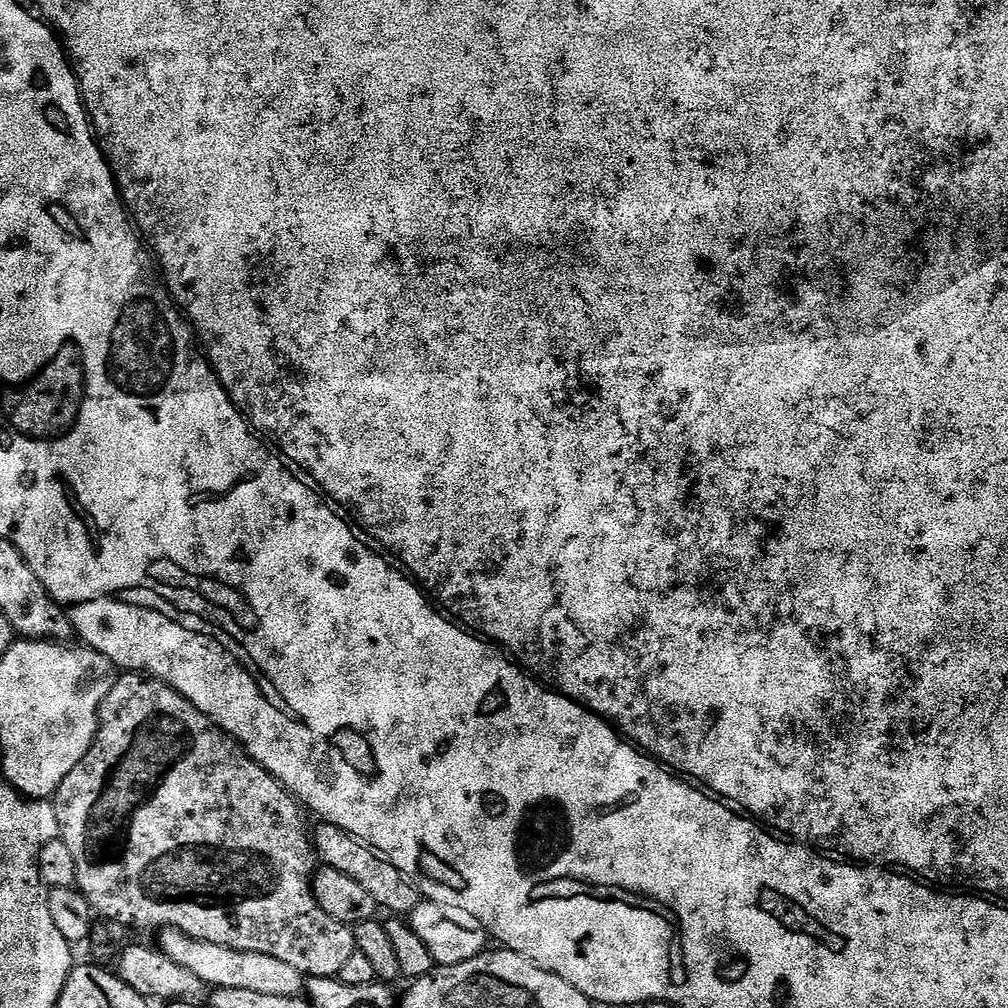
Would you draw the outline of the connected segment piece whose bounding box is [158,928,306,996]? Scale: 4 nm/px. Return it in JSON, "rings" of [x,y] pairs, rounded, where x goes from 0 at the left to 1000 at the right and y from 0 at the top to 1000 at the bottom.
{"rings":[[[164,921],[158,926],[158,929],[159,943],[165,945],[169,950],[173,950],[179,956],[184,956],[188,962],[192,962],[192,966],[201,970],[203,977],[234,982],[256,982],[260,986],[280,986],[281,988],[297,988],[303,983],[304,969],[302,965],[297,964],[292,958],[288,958],[288,954],[280,954],[280,950],[268,950],[268,946],[234,942],[225,938],[216,938],[212,935],[194,933],[193,930],[187,929],[177,921]]]}

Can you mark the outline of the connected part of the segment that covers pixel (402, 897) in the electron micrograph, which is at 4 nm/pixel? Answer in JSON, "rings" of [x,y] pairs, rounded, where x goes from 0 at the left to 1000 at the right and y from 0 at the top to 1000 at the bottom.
{"rings":[[[317,815],[312,821],[312,836],[314,850],[324,860],[331,863],[339,863],[339,867],[344,867],[351,871],[351,875],[359,875],[359,879],[366,887],[371,887],[374,898],[378,902],[386,901],[389,907],[408,907],[419,892],[419,886],[405,870],[387,855],[379,845],[368,841],[362,833],[356,833],[351,827],[339,823],[339,819],[331,819],[324,815]]]}

